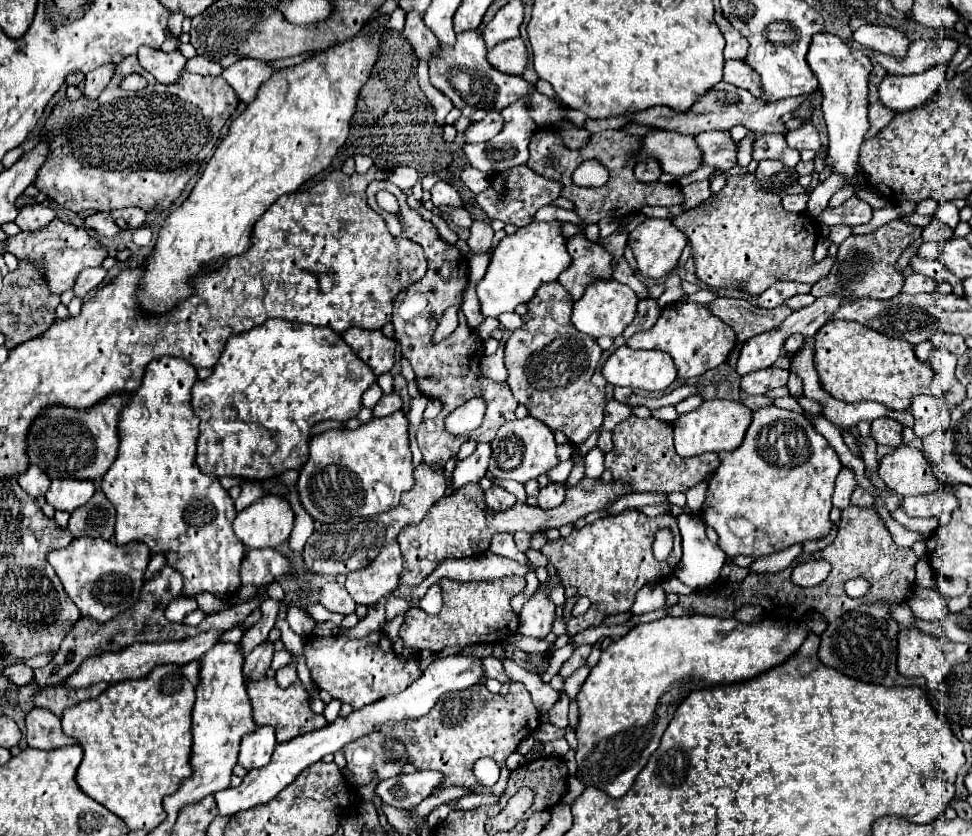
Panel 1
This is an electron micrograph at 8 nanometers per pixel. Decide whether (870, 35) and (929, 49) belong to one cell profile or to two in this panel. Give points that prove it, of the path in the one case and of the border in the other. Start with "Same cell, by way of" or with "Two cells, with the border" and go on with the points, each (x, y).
Two cells, with the border (872, 53), (881, 53), (885, 56), (896, 58), (897, 60), (906, 60), (907, 50), (909, 49), (911, 43)

